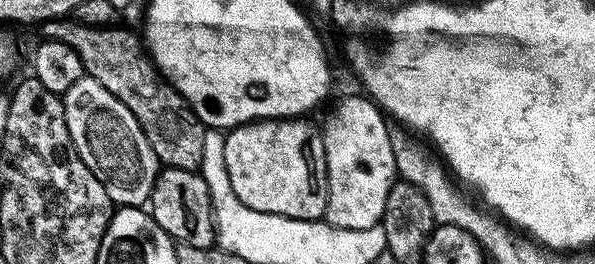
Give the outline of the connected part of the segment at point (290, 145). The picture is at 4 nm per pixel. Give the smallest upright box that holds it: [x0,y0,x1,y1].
[224,116,327,220]

